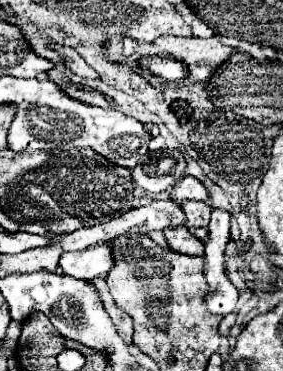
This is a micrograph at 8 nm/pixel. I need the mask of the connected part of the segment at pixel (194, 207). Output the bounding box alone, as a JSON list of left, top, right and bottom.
[181,201,211,229]

